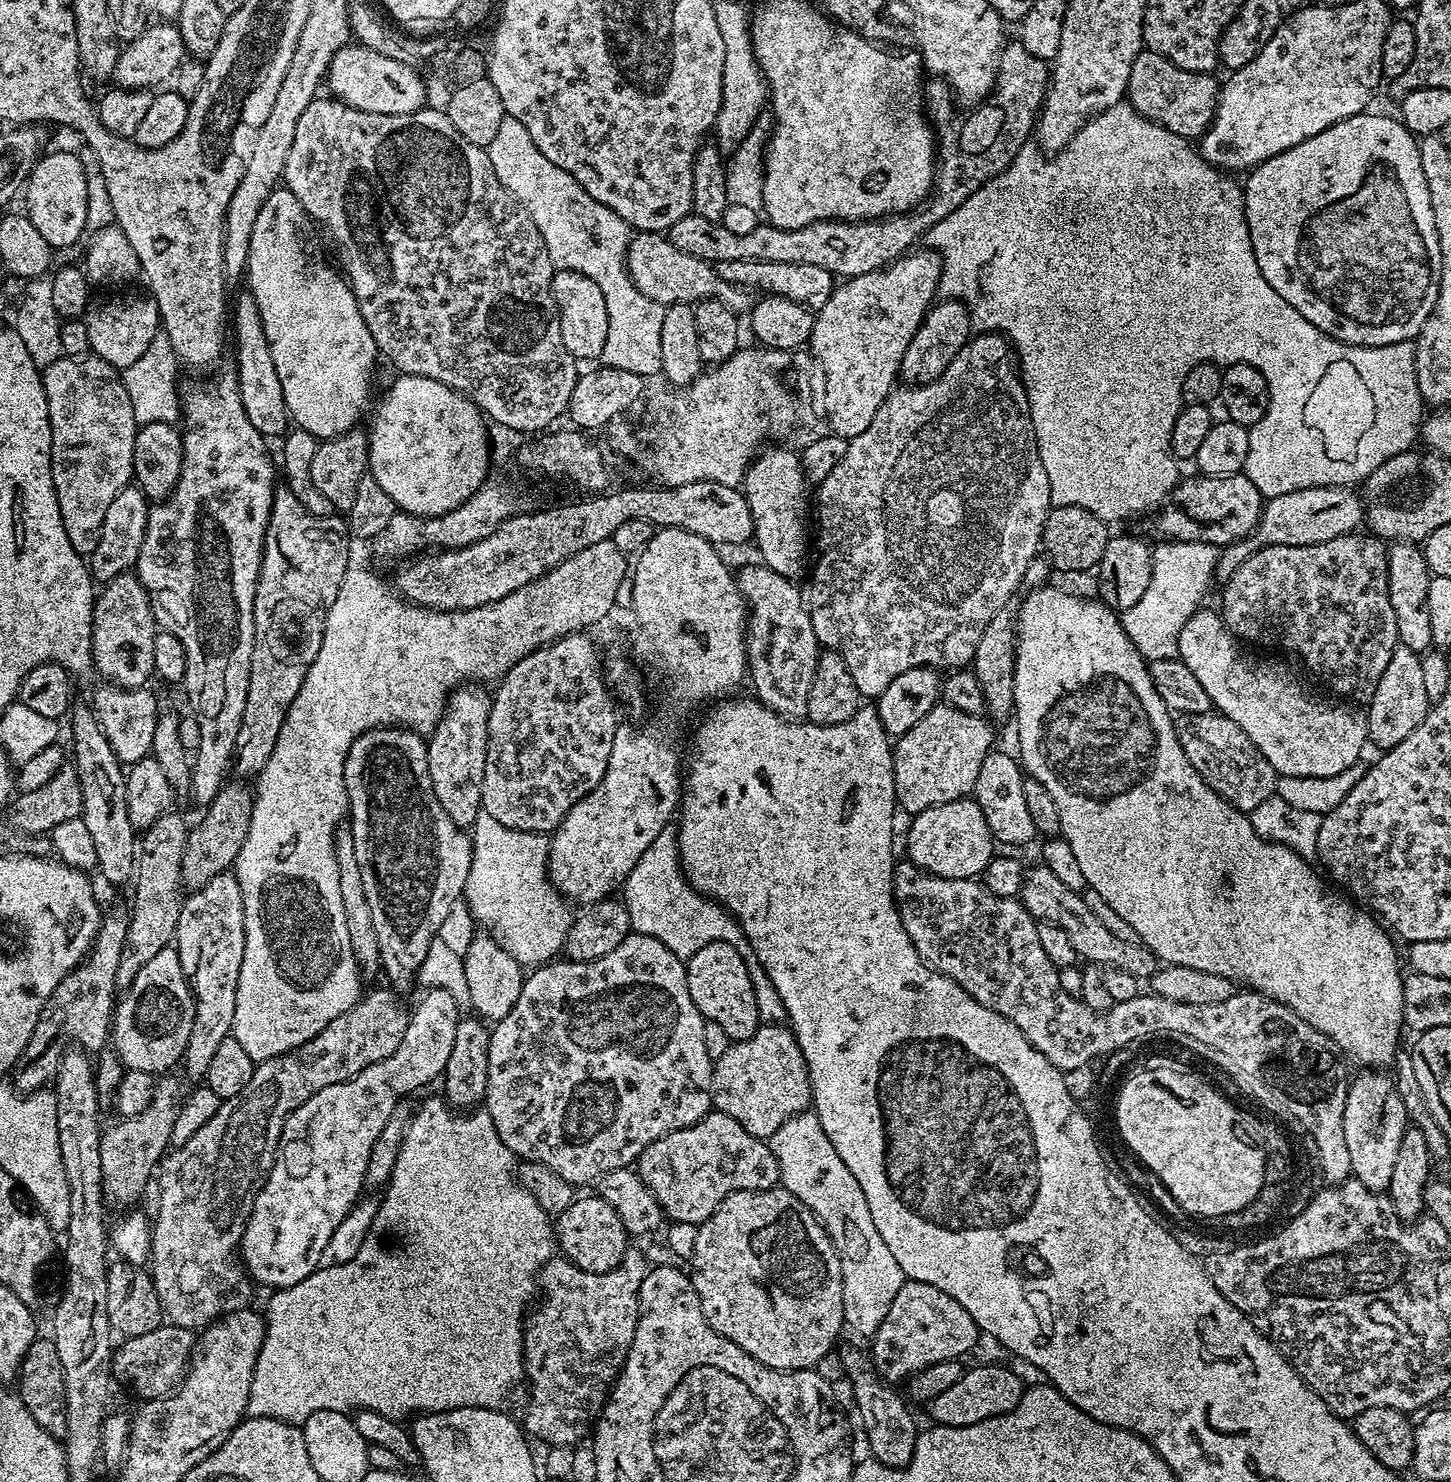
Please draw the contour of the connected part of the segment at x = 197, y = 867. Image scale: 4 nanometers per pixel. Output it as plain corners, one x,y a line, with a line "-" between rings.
233,780
225,783
205,809
204,818
188,833
187,846
182,866
183,884
187,891
202,889
212,878
229,871
241,852
242,843
249,833
250,818
253,817
254,794
244,782

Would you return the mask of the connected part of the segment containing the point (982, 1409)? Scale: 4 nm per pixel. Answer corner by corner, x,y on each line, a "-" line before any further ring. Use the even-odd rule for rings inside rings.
984,1364
981,1368
969,1367
954,1386
949,1386
938,1398
927,1401
928,1416
933,1425
974,1426
986,1418
994,1418
1014,1410
1022,1398
1026,1381
1012,1368
1003,1368
1000,1364

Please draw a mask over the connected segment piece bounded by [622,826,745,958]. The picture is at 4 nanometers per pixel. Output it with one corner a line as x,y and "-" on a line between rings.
669,826
654,838
654,842
638,858
638,866
630,870
628,879
622,885
622,902
628,907
632,932
641,932
652,938
658,938
676,956
693,956
710,940
740,942
745,939
743,929
736,917
712,897
693,886
682,867
678,832

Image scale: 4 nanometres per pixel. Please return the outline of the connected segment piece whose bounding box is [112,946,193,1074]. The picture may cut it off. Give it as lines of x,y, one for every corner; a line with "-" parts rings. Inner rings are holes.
169,946
162,949
162,951
154,958
150,959
150,962
146,963
134,978
134,982
119,997
118,1003
114,1009
114,1021
112,1032
114,1040
116,1036
116,1045
114,1045
115,1051
118,1053
121,1063
125,1069
134,1072
150,1072
153,1074
161,1074
167,1068
172,1068
181,1063
184,1058
184,1052
187,1050
187,1042
184,1040
184,1036
168,1036
168,1038
162,1038
162,1040
154,1040
154,1042
148,1042
146,1038
140,1038
138,1034
144,1034
148,1036
148,1022
144,1022
142,1018
142,1004
144,1000
152,1000
150,994
156,994
154,998
158,1000
158,992
193,992
193,985
190,983
189,973
184,973
184,964
182,956
175,947

